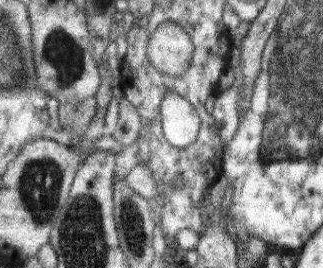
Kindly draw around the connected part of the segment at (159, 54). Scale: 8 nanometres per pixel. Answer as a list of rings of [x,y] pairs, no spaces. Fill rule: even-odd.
[[[162,23],[150,39],[150,58],[164,72],[184,76],[196,55],[193,34],[178,23]]]

